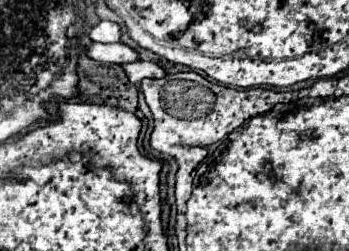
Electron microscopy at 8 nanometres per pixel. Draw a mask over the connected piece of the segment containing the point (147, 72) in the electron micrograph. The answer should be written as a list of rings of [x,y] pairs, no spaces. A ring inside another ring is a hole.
[[[136,60],[132,64],[122,64],[122,68],[128,80],[134,84],[140,84],[140,80],[144,78],[162,78],[166,74],[156,62],[142,62],[142,60]]]

